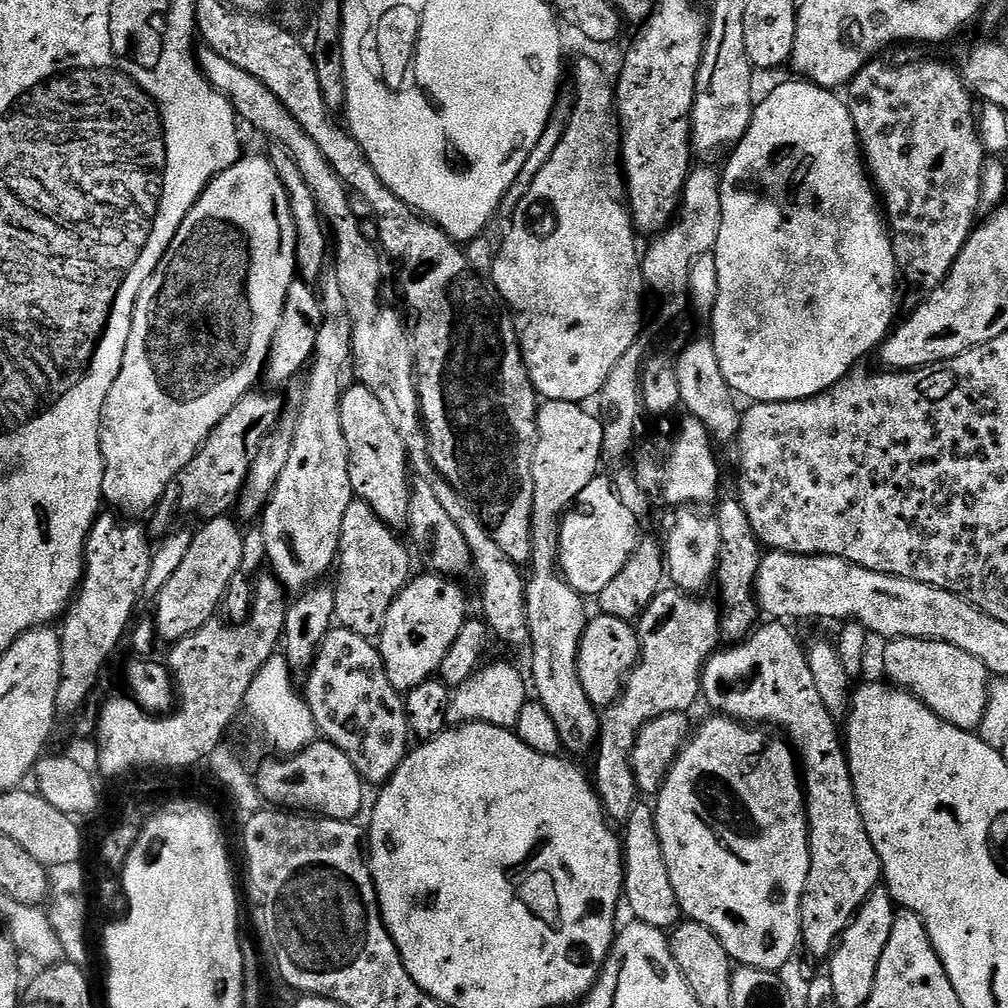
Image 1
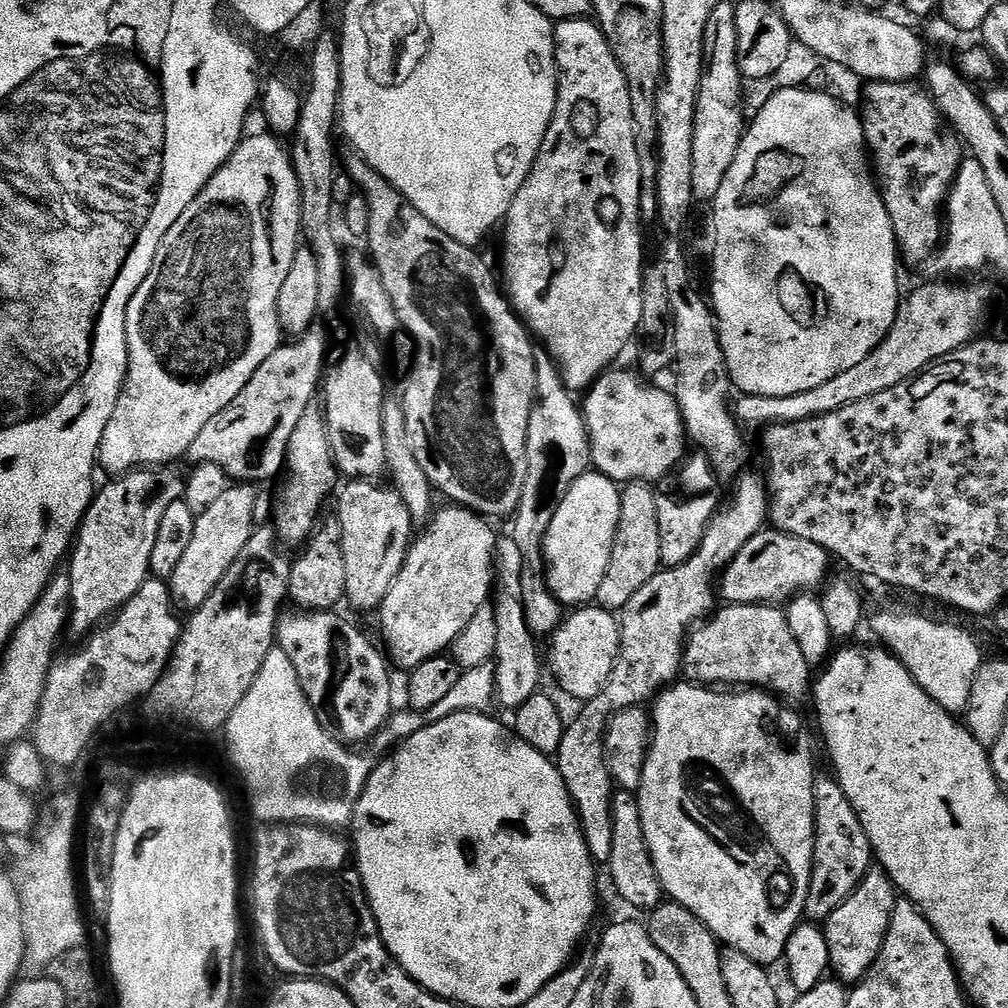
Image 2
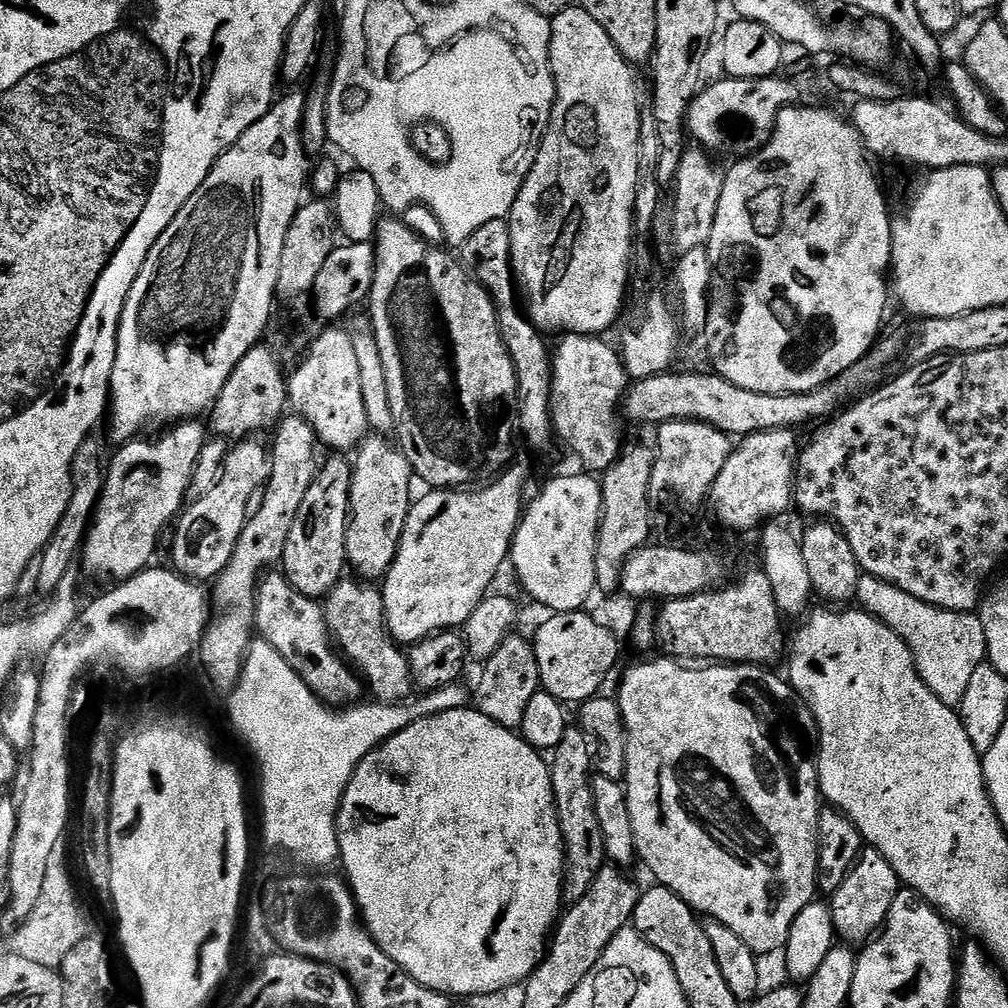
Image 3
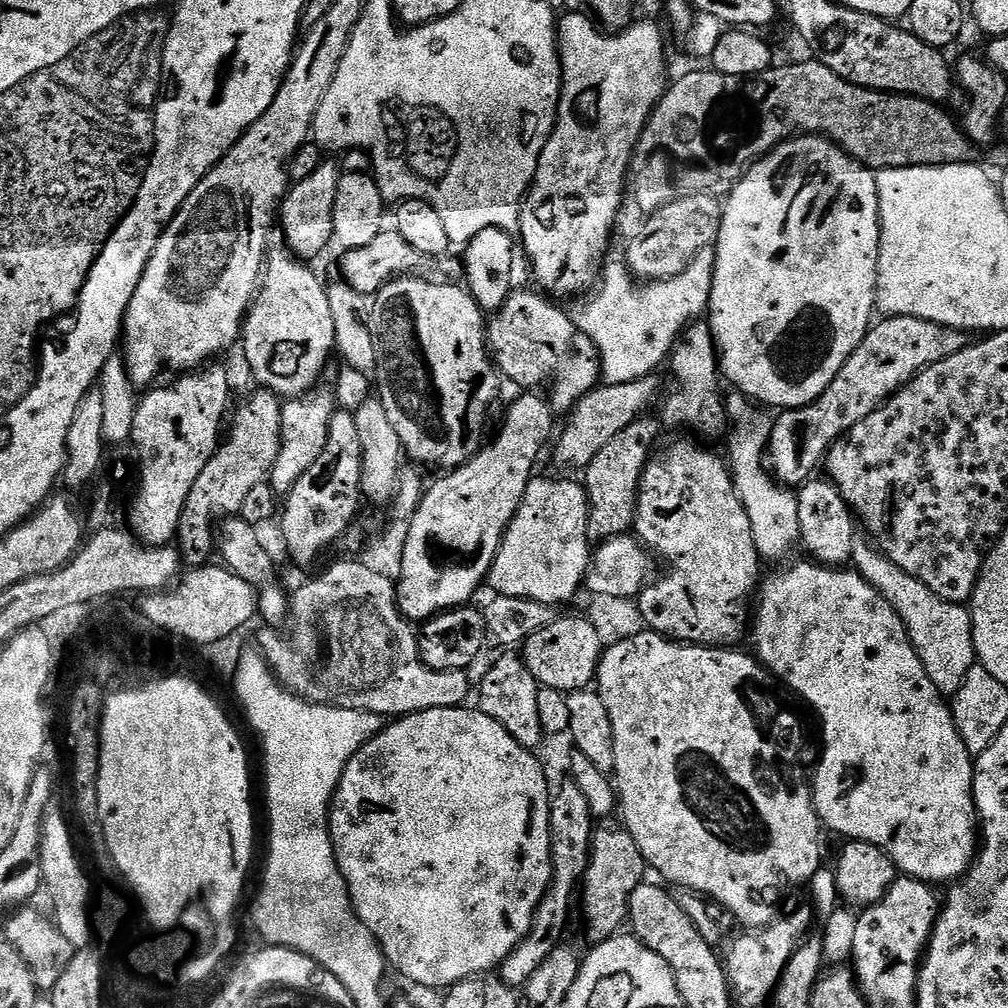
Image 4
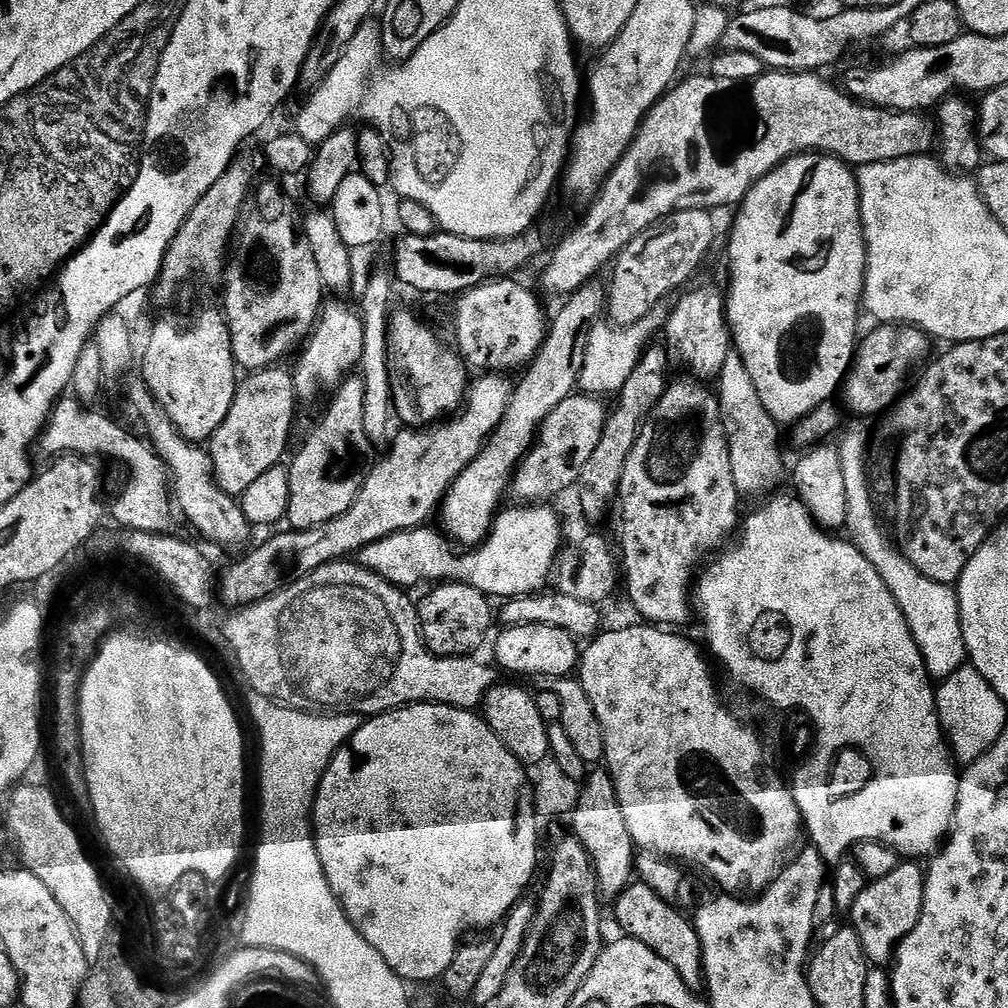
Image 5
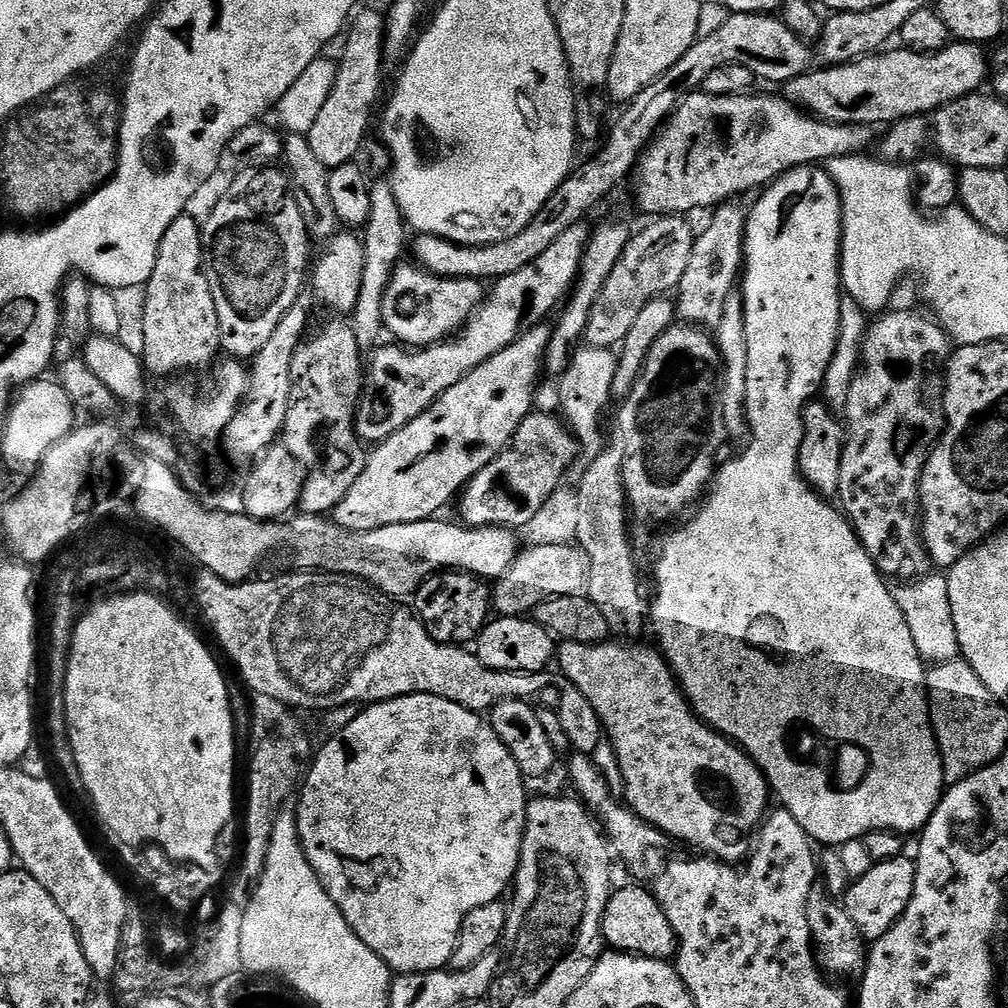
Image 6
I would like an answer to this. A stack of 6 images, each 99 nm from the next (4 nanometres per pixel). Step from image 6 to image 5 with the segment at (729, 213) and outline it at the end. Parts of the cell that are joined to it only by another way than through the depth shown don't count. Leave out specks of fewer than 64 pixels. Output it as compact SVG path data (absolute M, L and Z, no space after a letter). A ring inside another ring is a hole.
M700 284L697 288L691 288L679 297L681 300L673 306L672 313L671 310L667 313L662 340L673 365L685 364L697 372L693 373L701 381L712 382L719 377L734 346L726 323L726 292L716 284Z

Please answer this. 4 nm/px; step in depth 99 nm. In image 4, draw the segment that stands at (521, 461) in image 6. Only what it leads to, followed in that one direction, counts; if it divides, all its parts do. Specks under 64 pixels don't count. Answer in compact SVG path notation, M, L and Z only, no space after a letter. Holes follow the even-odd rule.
M649 375L636 381L624 382L622 385L604 382L588 392L567 417L569 420L564 433L555 437L557 462L564 468L587 468L598 450L602 450L602 446L610 442L610 438L615 438L622 430L626 430L626 426L630 426L647 413L644 411L655 402L656 395L660 392L660 384L656 379L655 375Z

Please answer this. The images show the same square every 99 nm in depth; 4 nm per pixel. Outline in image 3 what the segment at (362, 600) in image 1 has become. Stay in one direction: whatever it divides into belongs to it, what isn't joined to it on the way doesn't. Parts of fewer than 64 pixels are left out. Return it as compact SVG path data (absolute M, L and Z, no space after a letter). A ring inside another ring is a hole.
M380 434L369 435L360 441L354 452L356 460L351 461L350 512L346 534L347 567L351 571L353 568L357 577L368 582L379 581L392 569L406 518L414 503L412 467L406 454L389 440Z

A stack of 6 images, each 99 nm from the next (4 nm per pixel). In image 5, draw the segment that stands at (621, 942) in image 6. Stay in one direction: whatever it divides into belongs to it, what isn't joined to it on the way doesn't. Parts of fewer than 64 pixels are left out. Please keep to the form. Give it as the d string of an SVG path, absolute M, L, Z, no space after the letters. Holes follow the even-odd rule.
M633 882L628 889L614 901L616 920L625 937L629 940L642 942L642 946L650 946L658 958L666 958L674 970L686 982L691 992L699 993L704 988L704 963L702 962L702 946L696 936L696 930L691 919L688 920L676 909L675 903L658 898L650 886Z

